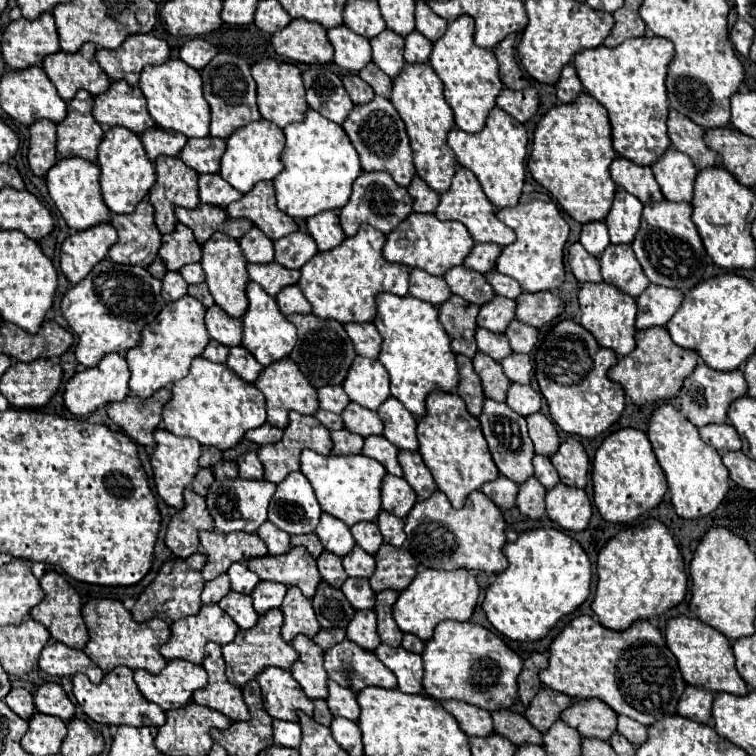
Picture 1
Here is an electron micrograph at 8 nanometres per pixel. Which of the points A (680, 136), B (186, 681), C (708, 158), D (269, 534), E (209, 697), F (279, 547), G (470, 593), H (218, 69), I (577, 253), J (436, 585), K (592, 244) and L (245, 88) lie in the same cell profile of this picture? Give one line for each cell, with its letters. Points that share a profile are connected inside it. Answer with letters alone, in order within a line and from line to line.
A C
B
D F
E
G J
H L
I
K

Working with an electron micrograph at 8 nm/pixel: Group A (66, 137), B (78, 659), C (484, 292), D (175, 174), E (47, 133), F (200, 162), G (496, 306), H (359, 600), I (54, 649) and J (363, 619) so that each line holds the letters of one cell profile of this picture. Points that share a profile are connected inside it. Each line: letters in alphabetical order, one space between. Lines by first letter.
A
B I
C
D
E
F
G
H
J

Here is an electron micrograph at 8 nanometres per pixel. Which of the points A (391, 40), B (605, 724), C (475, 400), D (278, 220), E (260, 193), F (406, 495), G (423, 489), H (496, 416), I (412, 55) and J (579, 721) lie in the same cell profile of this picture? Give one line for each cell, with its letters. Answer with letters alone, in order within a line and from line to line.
A
B J
C
D E
F
G
H
I

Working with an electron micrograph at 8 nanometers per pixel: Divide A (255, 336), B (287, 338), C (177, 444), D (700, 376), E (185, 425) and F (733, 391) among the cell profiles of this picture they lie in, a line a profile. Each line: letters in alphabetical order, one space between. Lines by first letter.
A B
C
D F
E

